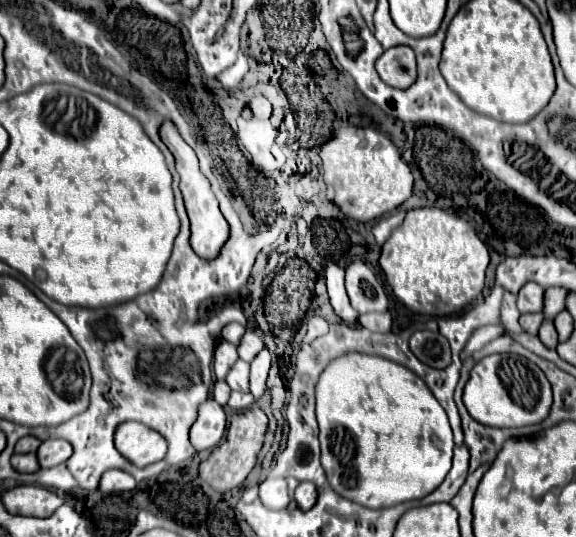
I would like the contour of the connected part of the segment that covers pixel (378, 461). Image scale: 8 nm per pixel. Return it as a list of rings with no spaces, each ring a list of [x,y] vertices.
[[[345,353],[321,373],[317,387],[321,465],[335,493],[369,509],[429,495],[451,469],[453,433],[445,409],[407,367],[385,357]]]

